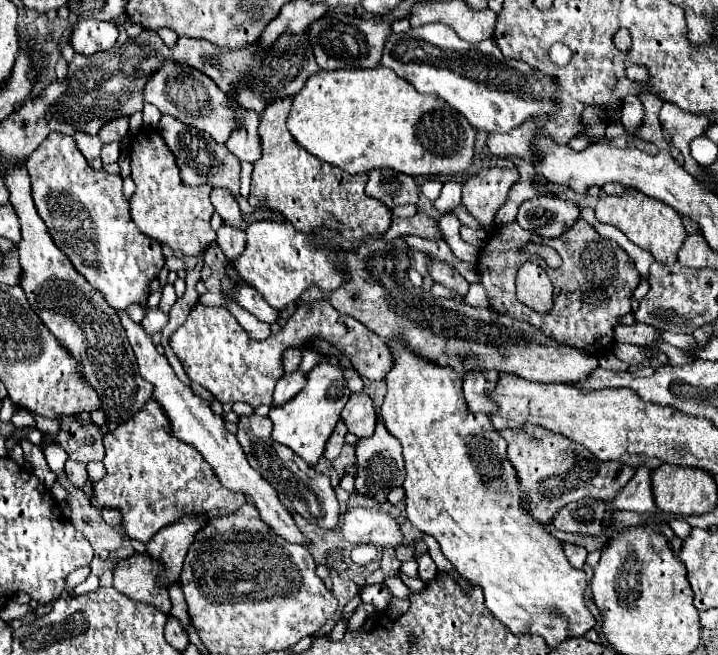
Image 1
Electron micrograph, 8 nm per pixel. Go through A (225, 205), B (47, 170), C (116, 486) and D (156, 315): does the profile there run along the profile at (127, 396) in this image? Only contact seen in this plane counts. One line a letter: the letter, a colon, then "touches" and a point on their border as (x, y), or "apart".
A: apart
B: touches (59, 248)
C: touches (137, 413)
D: apart

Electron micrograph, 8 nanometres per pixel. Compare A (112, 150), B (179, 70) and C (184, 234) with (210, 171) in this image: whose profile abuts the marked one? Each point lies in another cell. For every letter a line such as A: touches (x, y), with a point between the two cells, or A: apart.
A: apart
B: touches (195, 128)
C: touches (177, 165)

